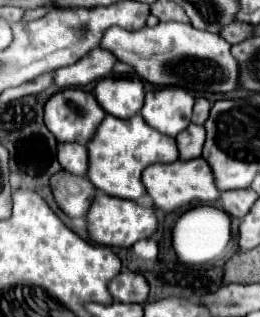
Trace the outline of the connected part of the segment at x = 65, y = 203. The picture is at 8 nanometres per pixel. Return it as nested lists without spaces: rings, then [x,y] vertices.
[[[65,170],[53,174],[53,180],[49,182],[51,194],[55,204],[67,214],[67,216],[79,216],[85,218],[87,208],[93,200],[93,184],[87,178],[73,176]]]

